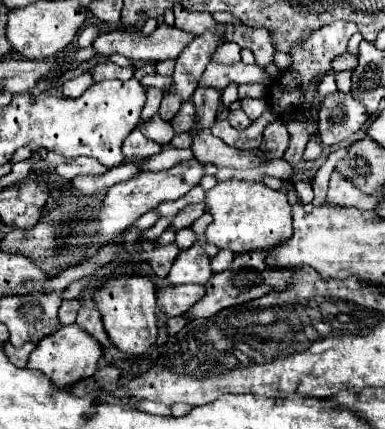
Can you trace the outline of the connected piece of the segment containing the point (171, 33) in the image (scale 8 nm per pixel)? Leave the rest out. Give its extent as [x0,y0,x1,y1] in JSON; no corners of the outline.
[93,22,193,62]

